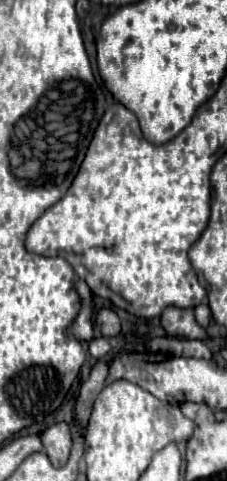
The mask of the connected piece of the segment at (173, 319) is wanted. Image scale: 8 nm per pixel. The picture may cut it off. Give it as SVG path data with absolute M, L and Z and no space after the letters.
M166 307L162 311L162 327L168 335L176 335L184 339L204 339L206 337L206 331L194 319L194 309Z

